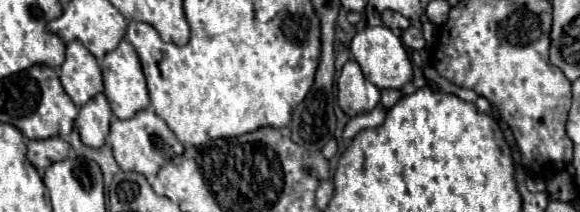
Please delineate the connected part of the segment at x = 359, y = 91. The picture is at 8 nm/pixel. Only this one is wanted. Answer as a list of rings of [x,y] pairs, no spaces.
[[[350,60],[344,64],[342,74],[338,78],[338,104],[352,118],[362,112],[370,112],[380,102],[380,90],[368,82],[356,64]]]

